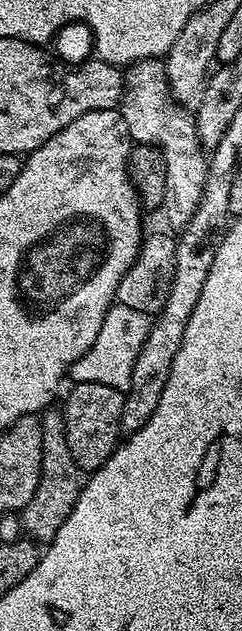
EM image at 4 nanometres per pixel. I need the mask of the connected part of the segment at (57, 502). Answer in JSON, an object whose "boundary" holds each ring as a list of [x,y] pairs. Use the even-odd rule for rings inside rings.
{"boundary":[[[60,410],[52,411],[45,411],[40,416],[42,474],[38,478],[38,490],[34,490],[34,498],[30,498],[28,505],[19,513],[23,535],[40,546],[51,544],[58,530],[62,530],[62,522],[70,518],[86,483],[85,473],[80,471],[78,462],[74,462],[74,454],[70,454],[70,446],[66,442],[64,413]]]}

